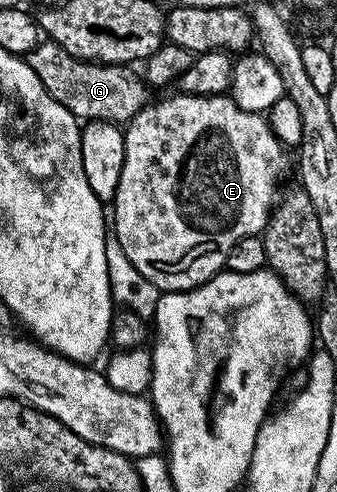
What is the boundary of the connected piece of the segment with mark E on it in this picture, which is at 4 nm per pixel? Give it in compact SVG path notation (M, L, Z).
M179 98L183 100L159 100L156 102L148 103L147 107L140 110L137 115L133 117L126 125L125 135L123 141L125 142L125 162L121 166L121 178L117 182L117 190L115 191L115 198L113 201L113 207L115 207L115 220L113 216L113 229L116 232L116 236L121 247L124 251L126 258L129 258L129 262L136 267L136 270L140 272L145 278L153 284L153 286L159 288L164 293L168 292L188 292L190 288L198 288L199 285L203 284L207 280L212 280L218 272L224 271L227 263L227 255L229 250L233 250L233 246L237 242L241 242L241 238L258 236L262 233L263 229L267 226L267 219L271 217L271 210L277 200L277 191L275 192L275 179L282 174L287 168L287 152L288 149L284 145L279 143L279 140L273 134L271 124L268 122L266 115L250 112L249 110L241 110L241 106L237 106L233 102L226 102L227 104L219 104L223 102L216 102L211 98Z

